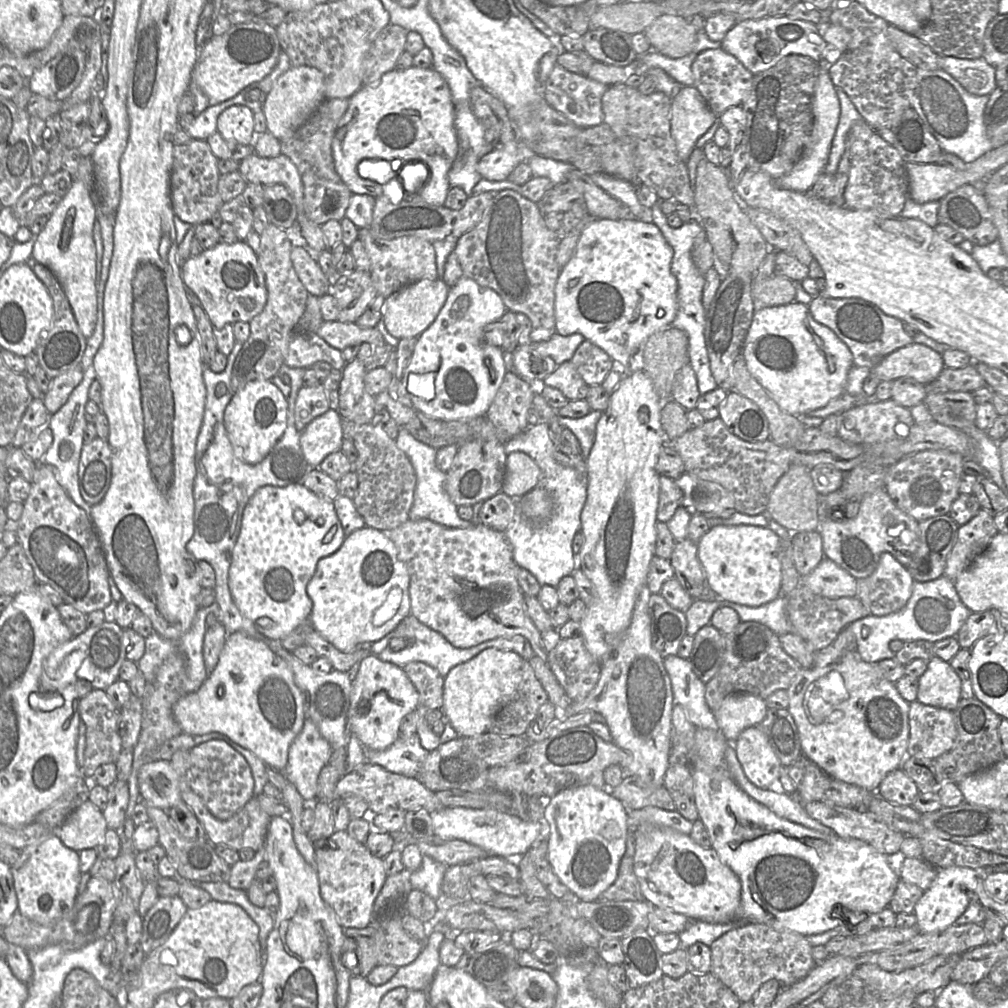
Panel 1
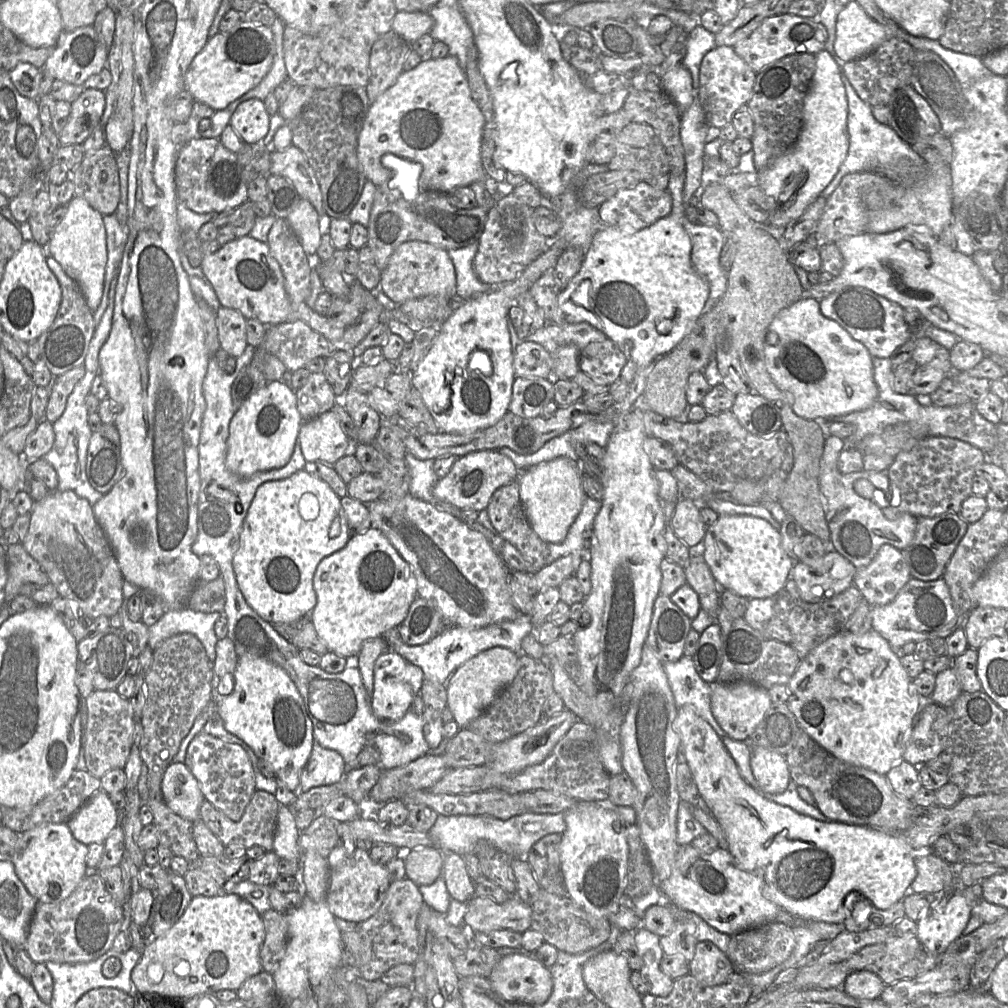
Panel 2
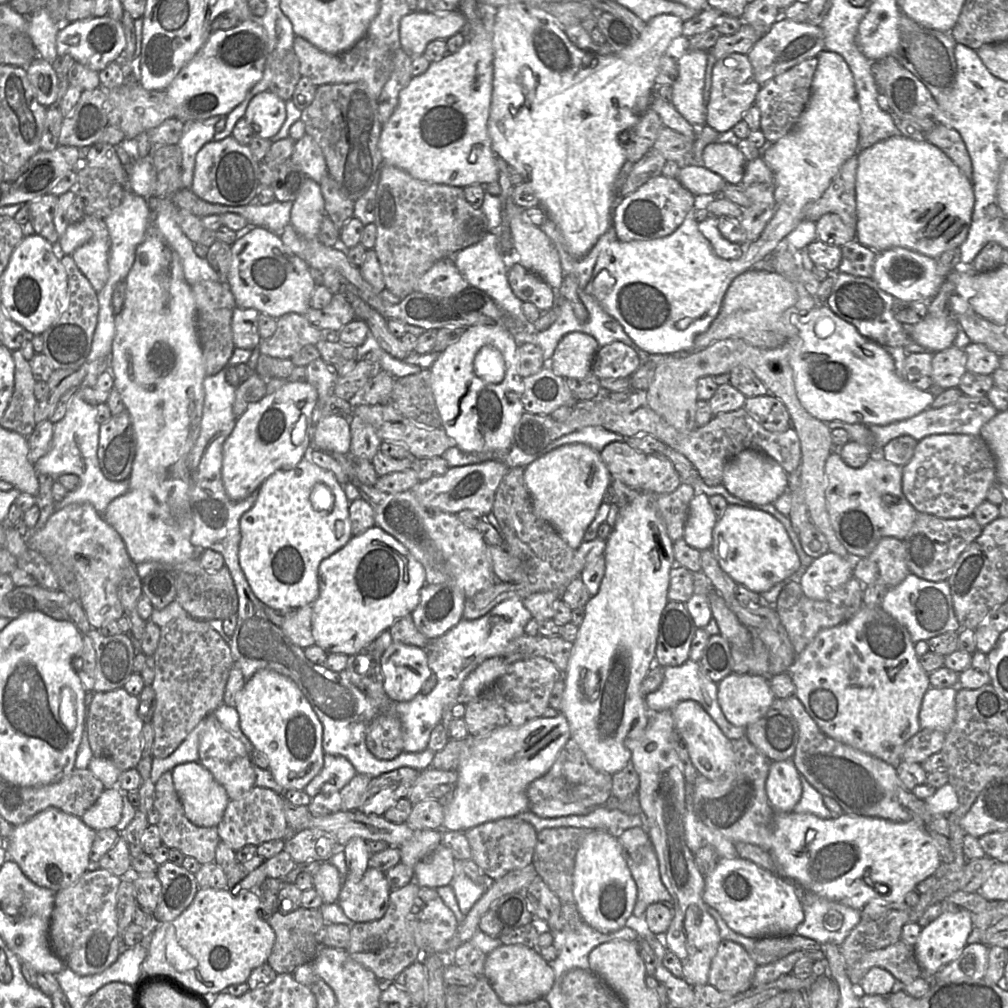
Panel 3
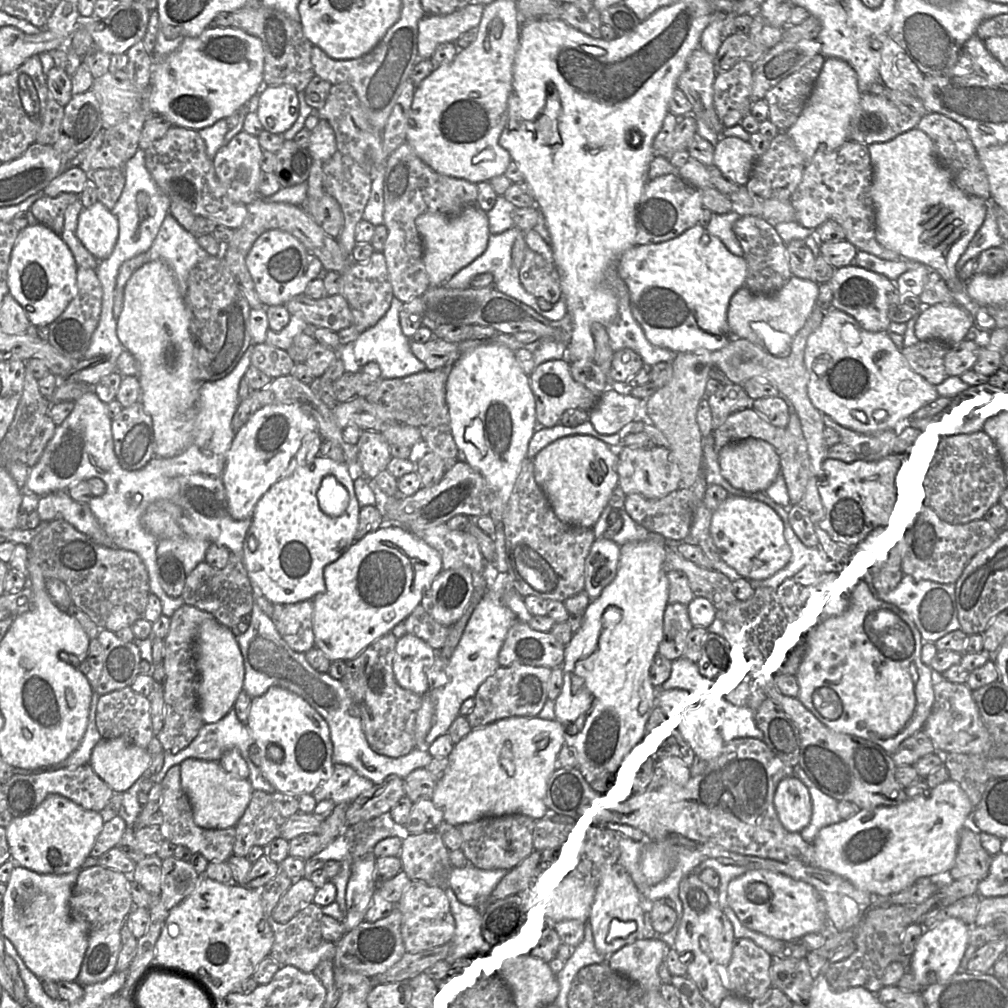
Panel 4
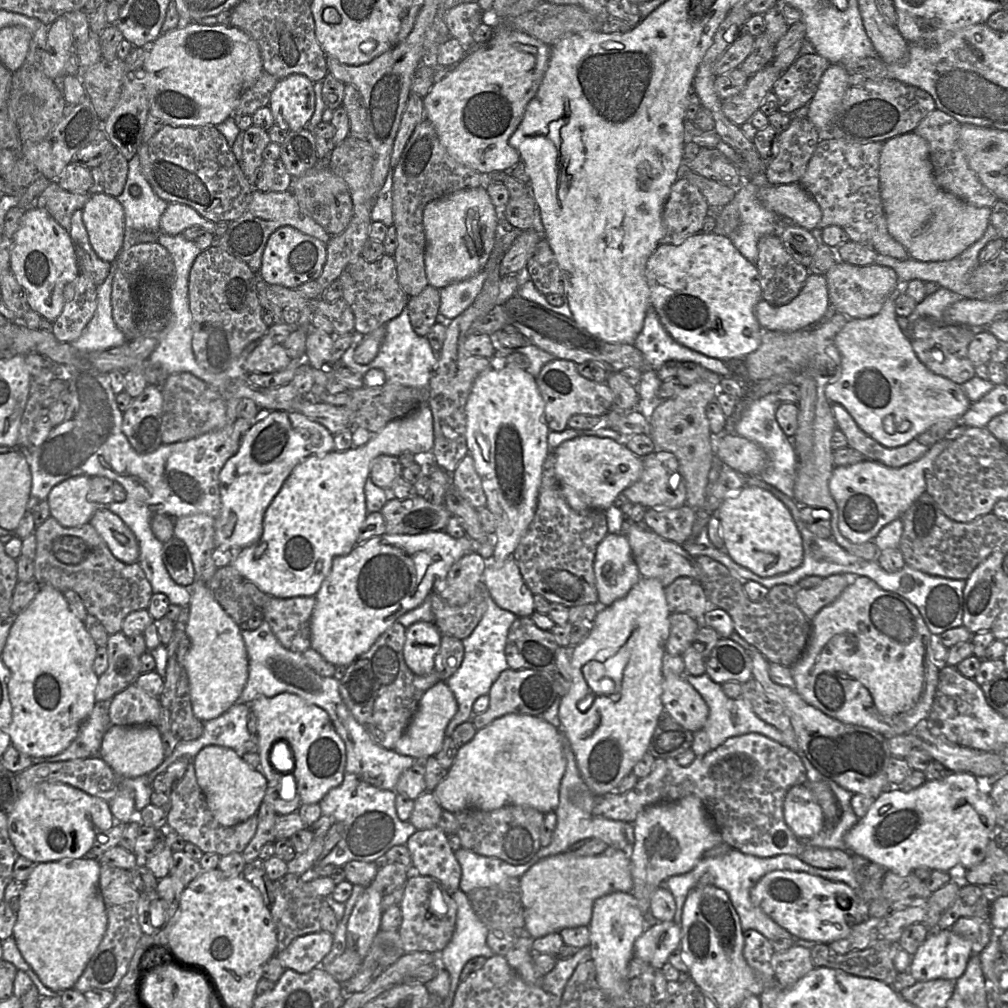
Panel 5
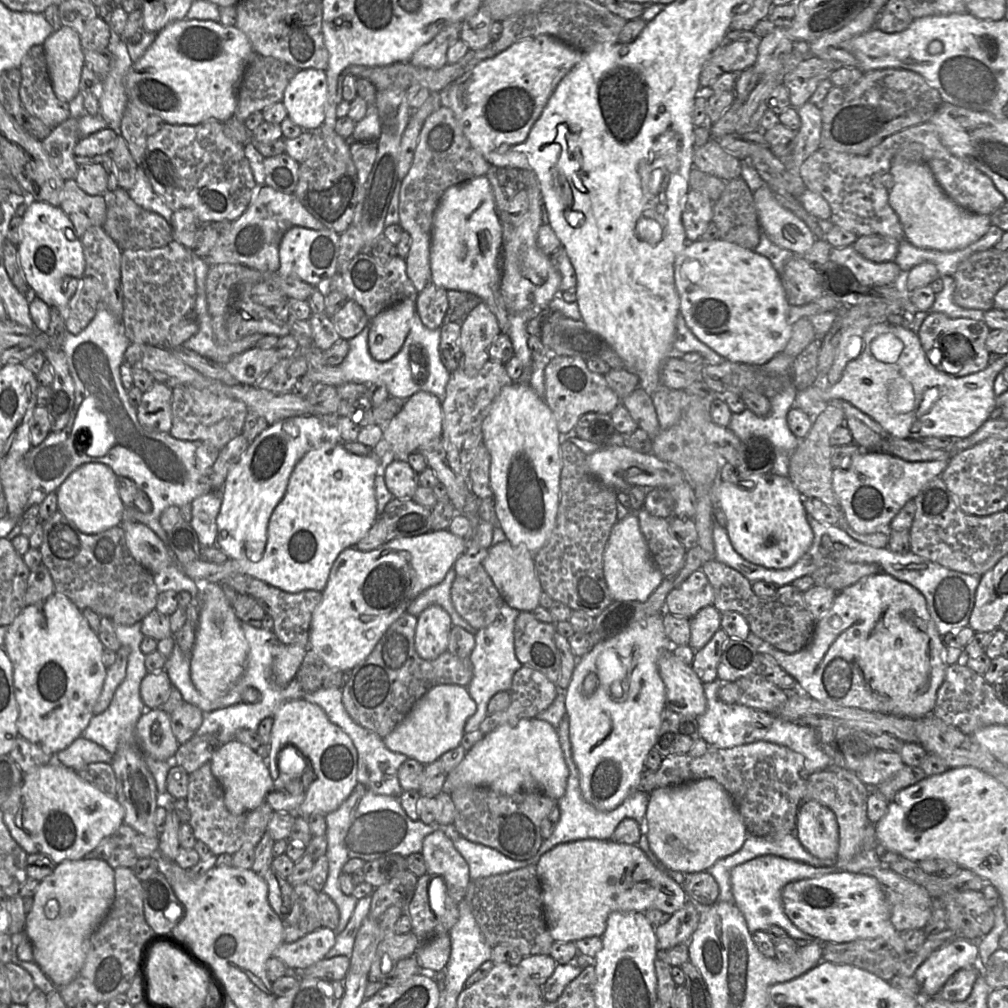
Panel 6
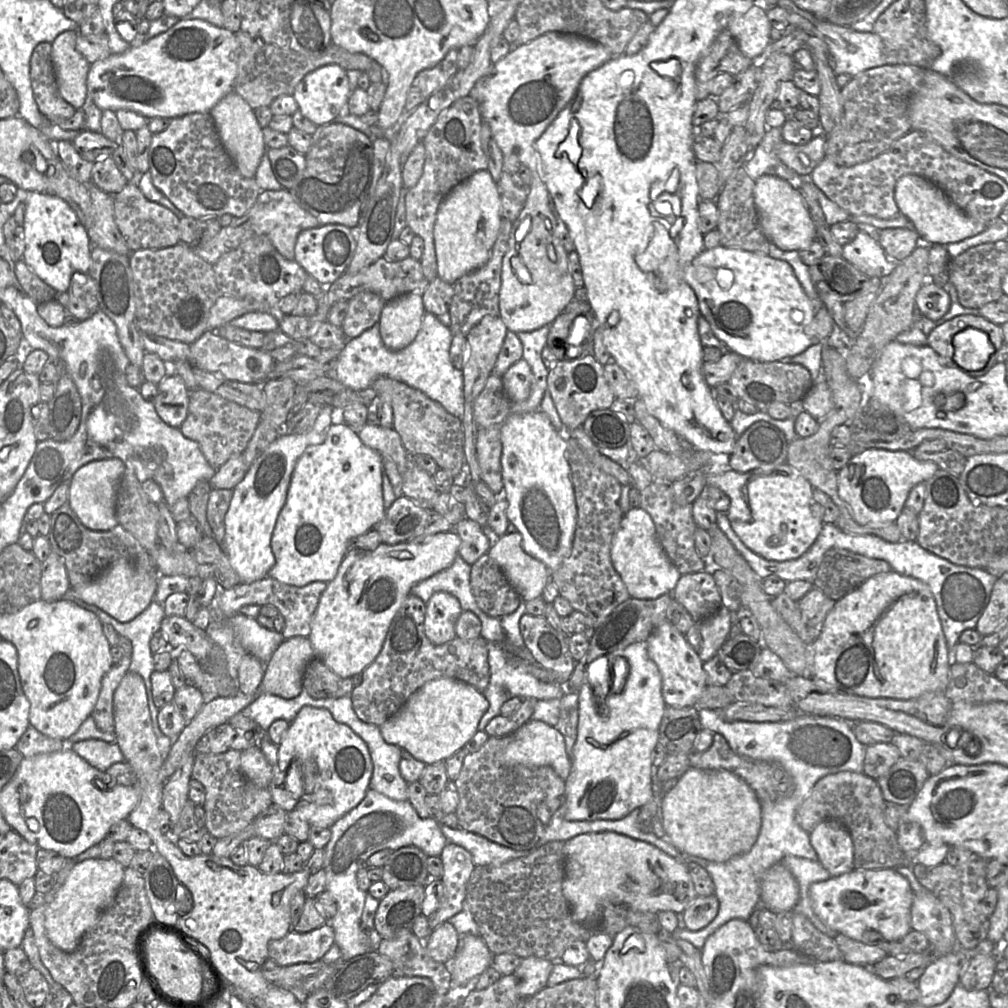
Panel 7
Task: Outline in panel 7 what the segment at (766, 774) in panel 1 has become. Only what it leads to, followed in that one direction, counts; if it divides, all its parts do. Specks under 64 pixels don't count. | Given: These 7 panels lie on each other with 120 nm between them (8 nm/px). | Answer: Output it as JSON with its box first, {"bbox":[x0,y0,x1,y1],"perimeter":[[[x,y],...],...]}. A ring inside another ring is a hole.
{"bbox":[809,820,855,876],"perimeter":[[[824,820],[809,834],[818,861],[831,876],[840,876],[855,869],[853,841],[842,823]]]}

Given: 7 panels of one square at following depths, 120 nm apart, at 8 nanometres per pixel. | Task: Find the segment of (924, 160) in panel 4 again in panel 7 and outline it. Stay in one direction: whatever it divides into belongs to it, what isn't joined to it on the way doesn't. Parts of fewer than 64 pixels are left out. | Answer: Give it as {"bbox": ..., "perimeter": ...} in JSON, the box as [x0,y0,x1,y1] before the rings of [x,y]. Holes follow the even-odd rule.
{"bbox":[894,175,987,245],"perimeter":[[[918,175],[902,176],[895,185],[894,198],[899,211],[910,220],[921,242],[928,245],[959,242],[983,232],[987,227],[961,211],[936,184]]]}

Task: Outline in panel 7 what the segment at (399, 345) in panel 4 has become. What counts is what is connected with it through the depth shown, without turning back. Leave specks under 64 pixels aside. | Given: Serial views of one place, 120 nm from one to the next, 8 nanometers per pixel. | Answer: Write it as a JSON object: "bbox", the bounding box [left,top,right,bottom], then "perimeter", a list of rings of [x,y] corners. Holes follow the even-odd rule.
{"bbox":[334,312,465,419],"perimeter":[[[425,312],[421,328],[415,339],[405,348],[392,351],[384,345],[380,335],[379,324],[377,323],[364,331],[360,336],[348,339],[334,370],[334,378],[353,390],[371,388],[373,382],[381,376],[402,381],[424,392],[429,398],[440,403],[449,413],[462,419],[465,410],[463,373],[462,370],[456,369],[450,360],[449,351],[452,338],[453,332],[449,327],[443,325],[434,314]]]}

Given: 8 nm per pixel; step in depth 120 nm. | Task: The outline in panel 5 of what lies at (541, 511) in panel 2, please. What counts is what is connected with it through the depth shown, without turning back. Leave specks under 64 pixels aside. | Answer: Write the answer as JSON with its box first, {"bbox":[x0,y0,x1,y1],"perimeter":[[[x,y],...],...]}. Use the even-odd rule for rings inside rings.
{"bbox":[553,436,643,511],"perimeter":[[[579,436],[562,442],[553,453],[561,493],[576,511],[606,511],[620,493],[639,480],[643,470],[642,457],[610,438]]]}

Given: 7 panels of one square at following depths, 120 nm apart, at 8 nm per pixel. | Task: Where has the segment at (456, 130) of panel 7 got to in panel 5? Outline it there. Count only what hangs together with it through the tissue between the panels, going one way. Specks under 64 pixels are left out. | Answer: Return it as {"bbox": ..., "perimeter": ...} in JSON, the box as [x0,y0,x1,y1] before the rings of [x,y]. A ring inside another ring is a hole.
{"bbox":[392,119,489,296],"perimeter":[[[423,119],[408,140],[392,176],[392,213],[396,229],[397,247],[393,254],[398,282],[409,296],[418,295],[429,285],[425,271],[426,237],[423,227],[425,206],[448,194],[478,188],[489,183],[489,176],[453,159],[441,144],[437,132],[428,119]]]}

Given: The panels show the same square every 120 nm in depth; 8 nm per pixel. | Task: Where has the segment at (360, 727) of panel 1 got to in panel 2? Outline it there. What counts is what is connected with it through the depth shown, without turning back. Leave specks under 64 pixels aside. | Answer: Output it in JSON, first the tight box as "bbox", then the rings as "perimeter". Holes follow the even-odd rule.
{"bbox":[370,650,423,721],"perimeter":[[[391,650],[381,654],[374,664],[373,691],[370,706],[374,715],[383,721],[398,721],[409,710],[414,698],[419,694],[423,680],[423,670]]]}

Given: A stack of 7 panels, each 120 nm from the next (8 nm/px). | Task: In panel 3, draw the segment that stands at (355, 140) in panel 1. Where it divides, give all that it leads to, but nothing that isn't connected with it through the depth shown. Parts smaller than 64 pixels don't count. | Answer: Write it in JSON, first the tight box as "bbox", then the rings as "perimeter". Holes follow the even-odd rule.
{"bbox":[378,19,564,292],"perimeter":[[[481,19],[480,31],[473,31],[464,45],[455,53],[447,54],[441,60],[431,62],[427,71],[412,77],[409,84],[400,91],[398,104],[388,121],[382,125],[378,148],[383,158],[383,164],[398,167],[412,177],[435,184],[444,184],[464,188],[469,185],[487,185],[498,181],[498,156],[494,153],[488,132],[488,120],[491,110],[493,74],[494,74],[493,31],[488,31]],[[512,199],[508,200],[506,209],[503,209],[503,222],[508,222],[511,232],[514,260],[527,270],[540,276],[557,292],[564,278],[558,253],[547,235],[539,227],[530,224],[523,218],[522,210]]]}

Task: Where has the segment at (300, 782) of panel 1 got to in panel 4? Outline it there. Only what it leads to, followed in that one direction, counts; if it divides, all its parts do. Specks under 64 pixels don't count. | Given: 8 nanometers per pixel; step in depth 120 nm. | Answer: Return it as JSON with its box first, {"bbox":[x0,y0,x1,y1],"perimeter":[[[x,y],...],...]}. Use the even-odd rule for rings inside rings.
{"bbox":[311,764,373,805],"perimeter":[[[334,764],[331,777],[321,782],[311,795],[317,803],[329,799],[336,805],[343,802],[350,804],[373,785],[372,781],[359,775],[352,767]]]}

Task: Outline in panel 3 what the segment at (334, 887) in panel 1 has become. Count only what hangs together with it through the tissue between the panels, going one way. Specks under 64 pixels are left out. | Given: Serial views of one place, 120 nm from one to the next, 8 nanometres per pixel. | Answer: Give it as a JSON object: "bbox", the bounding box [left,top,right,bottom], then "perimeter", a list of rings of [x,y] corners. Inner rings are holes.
{"bbox":[337,867,390,922],"perimeter":[[[368,867],[363,876],[348,873],[342,882],[337,903],[345,915],[354,922],[370,922],[381,919],[389,907],[390,887],[386,874]]]}

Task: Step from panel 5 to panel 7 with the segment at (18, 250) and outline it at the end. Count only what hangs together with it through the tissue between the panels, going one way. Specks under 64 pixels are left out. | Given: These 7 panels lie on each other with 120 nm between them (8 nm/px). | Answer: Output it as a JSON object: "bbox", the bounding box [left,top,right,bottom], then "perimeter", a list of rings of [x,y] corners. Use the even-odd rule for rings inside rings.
{"bbox":[22,191,93,293],"perimeter":[[[28,191],[25,204],[25,250],[22,259],[46,284],[58,293],[65,292],[70,288],[73,274],[87,273],[91,266],[93,245],[87,229],[69,204],[55,195]]]}

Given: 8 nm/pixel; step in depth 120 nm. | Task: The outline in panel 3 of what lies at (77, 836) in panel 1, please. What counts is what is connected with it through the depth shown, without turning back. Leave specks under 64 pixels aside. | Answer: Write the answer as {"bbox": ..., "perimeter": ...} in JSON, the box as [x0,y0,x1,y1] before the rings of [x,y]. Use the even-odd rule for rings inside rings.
{"bbox":[80,788,122,832],"perimeter":[[[105,788],[96,802],[80,817],[96,832],[114,828],[121,819],[122,796],[117,788]]]}

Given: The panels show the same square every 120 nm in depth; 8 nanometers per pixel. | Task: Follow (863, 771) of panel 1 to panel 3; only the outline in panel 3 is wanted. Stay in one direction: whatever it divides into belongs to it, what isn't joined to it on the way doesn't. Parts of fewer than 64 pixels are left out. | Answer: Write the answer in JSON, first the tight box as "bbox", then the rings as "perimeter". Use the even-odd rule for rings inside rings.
{"bbox":[789,604,930,767],"perimeter":[[[863,604],[850,620],[835,627],[820,631],[806,648],[796,656],[795,662],[789,669],[789,673],[791,674],[792,681],[795,685],[794,695],[801,701],[807,713],[824,734],[839,742],[877,757],[894,767],[897,767],[902,761],[902,752],[905,743],[921,730],[919,712],[923,698],[930,688],[930,674],[921,666],[919,656],[915,652],[915,643],[912,641],[907,628],[886,613],[881,607],[869,608]]]}

